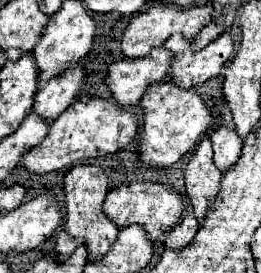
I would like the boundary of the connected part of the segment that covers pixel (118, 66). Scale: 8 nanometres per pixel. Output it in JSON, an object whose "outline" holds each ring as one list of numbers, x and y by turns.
{"outline":[[157,49,147,57,115,61,107,71,107,87,119,105,139,105,147,85,153,83,153,67,157,67]]}

